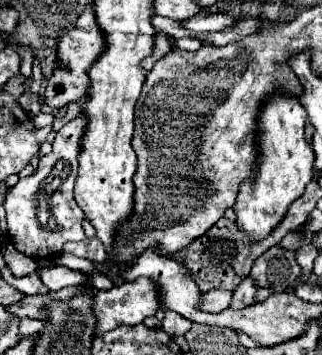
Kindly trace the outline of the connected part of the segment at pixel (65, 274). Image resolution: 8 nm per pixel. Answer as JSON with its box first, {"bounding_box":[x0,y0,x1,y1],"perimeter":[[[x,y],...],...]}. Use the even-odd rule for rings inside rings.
{"bounding_box":[40,265,90,291],"perimeter":[[[62,265],[44,269],[44,271],[40,273],[40,279],[44,281],[44,285],[46,285],[50,291],[58,291],[58,289],[68,287],[68,285],[80,285],[80,283],[90,281],[90,277],[88,277],[86,273],[74,271],[74,269],[62,267]]]}

